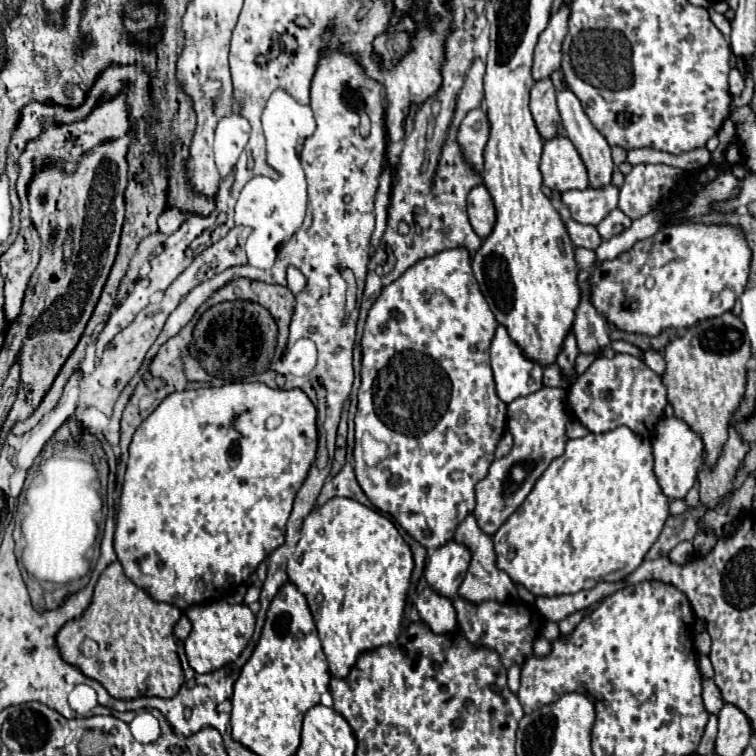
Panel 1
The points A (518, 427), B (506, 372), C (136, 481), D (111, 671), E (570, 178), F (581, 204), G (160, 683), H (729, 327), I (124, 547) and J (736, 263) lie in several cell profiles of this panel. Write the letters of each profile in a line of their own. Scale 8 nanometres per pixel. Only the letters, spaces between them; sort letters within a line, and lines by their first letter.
A
B
C I
D G
E
F
H
J

